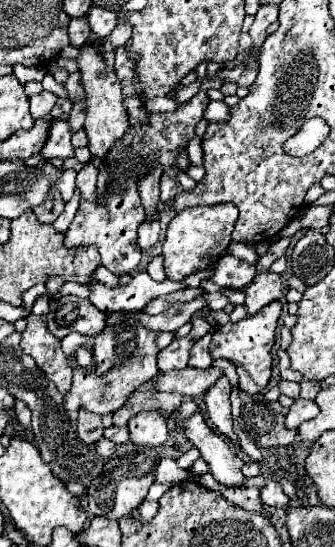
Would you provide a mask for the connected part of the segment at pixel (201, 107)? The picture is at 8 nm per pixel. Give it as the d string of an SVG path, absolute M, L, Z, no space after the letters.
M198 92L190 102L182 104L178 112L172 114L150 114L148 122L142 128L130 128L130 132L114 144L114 148L106 154L104 166L98 174L98 196L100 204L92 204L82 200L78 214L66 232L66 248L80 248L94 244L102 256L102 266L106 266L112 274L124 276L132 274L132 270L140 264L142 250L138 246L138 226L146 218L144 206L138 196L138 180L154 166L170 166L178 158L180 150L186 148L188 140L194 138L194 128L202 120L202 114L208 106L206 92Z

